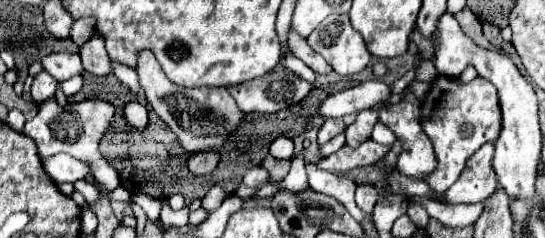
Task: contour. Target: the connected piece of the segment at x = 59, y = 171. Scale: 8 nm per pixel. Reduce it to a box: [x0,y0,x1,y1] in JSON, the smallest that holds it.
[43,153,87,183]

